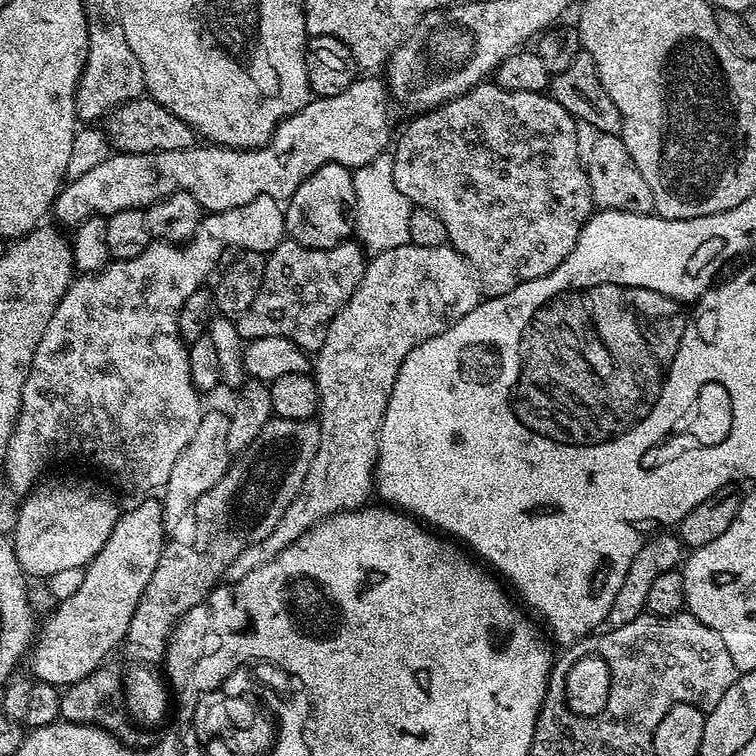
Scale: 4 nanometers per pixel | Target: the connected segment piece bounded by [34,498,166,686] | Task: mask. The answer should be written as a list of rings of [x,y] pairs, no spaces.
[[[144,498],[141,504],[136,504],[132,509],[125,511],[123,515],[120,516],[117,524],[113,528],[113,532],[110,534],[109,538],[106,540],[105,545],[98,550],[97,554],[91,561],[89,561],[87,567],[83,569],[84,580],[78,590],[71,594],[70,598],[59,601],[55,605],[57,607],[48,616],[48,621],[40,628],[40,637],[36,640],[36,674],[34,674],[36,680],[45,680],[51,684],[57,686],[67,686],[78,682],[90,674],[95,668],[101,667],[105,663],[104,660],[112,652],[112,647],[115,646],[119,640],[123,641],[128,634],[128,627],[130,626],[130,618],[134,618],[134,610],[138,610],[138,598],[142,598],[142,590],[146,590],[146,582],[150,582],[150,574],[154,574],[154,566],[158,566],[158,558],[164,552],[166,547],[166,541],[164,541],[164,516],[166,517],[166,509],[159,499],[152,500],[156,498]]]

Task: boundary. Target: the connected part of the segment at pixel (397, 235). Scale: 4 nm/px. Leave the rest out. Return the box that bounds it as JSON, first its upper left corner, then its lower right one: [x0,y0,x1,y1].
[352,150,413,254]

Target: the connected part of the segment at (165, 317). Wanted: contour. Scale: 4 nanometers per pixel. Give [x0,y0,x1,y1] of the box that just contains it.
[2,196,286,494]

